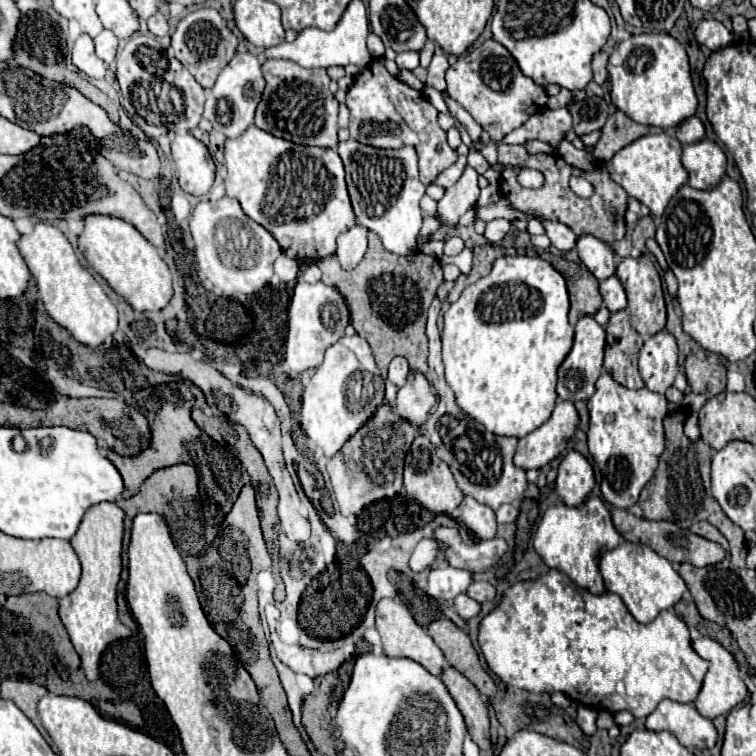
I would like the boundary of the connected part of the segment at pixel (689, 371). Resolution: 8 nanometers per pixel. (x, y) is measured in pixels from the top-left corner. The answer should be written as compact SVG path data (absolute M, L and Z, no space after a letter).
M691 354L685 360L685 374L695 394L705 394L707 398L713 398L725 390L727 370L721 364L711 364Z

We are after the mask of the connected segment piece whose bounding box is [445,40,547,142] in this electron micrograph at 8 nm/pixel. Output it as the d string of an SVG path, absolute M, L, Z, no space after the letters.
M485 40L481 48L459 56L457 62L449 66L445 78L449 96L461 104L495 142L527 122L529 116L541 112L547 104L543 86L525 78L509 50L495 40Z

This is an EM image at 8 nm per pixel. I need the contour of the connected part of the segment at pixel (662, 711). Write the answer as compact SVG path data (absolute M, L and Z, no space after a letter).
M663 700L655 712L647 716L645 726L653 732L673 732L689 750L713 748L717 744L717 730L713 722L701 716L693 704Z

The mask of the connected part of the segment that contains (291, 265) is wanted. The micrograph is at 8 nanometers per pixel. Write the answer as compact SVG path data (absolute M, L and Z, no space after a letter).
M281 254L275 262L275 274L283 280L283 282L293 282L297 280L297 272L299 272L299 264L291 258L287 258L285 254Z

